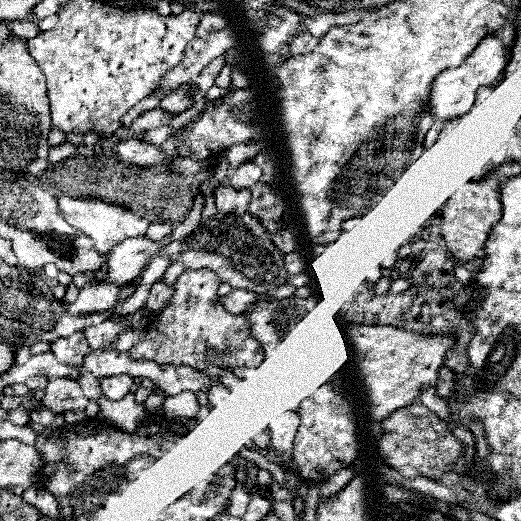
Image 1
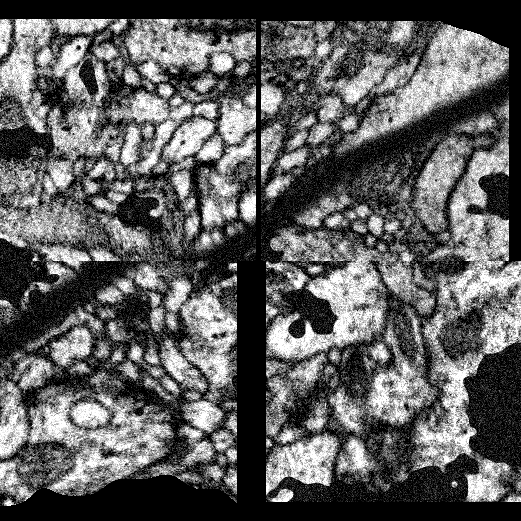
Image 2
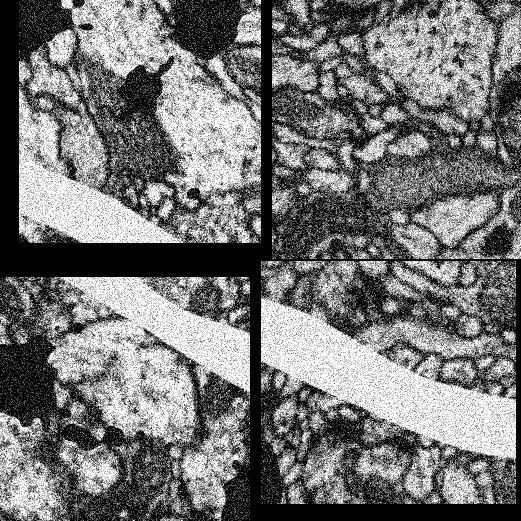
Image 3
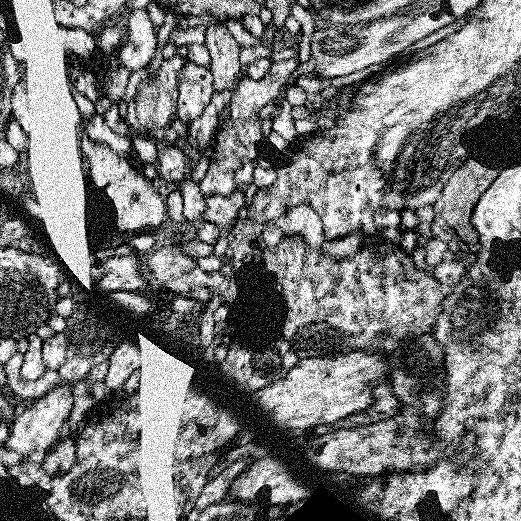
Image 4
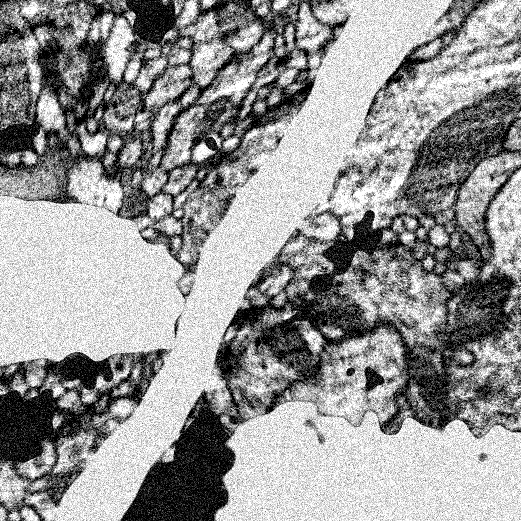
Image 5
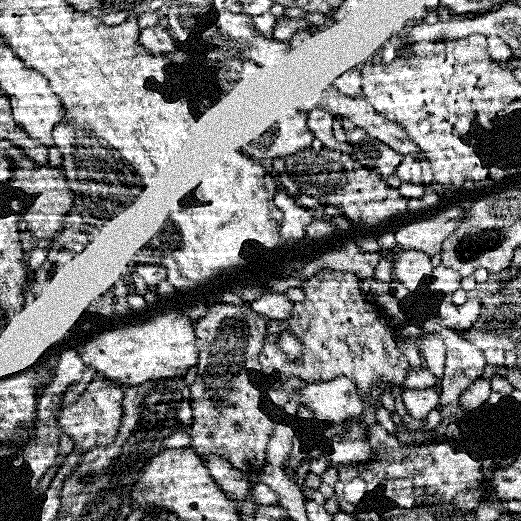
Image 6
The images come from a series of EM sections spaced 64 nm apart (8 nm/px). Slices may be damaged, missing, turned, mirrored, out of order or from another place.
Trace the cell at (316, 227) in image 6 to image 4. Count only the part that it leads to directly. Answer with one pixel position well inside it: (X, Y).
(195, 205)

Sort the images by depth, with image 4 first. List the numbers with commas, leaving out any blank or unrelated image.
4, 5, 2, 3, 1, 6

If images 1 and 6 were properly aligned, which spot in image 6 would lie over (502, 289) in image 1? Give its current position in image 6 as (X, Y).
(4, 268)

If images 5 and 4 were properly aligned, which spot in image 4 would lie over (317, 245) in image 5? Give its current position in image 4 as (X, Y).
(299, 256)

